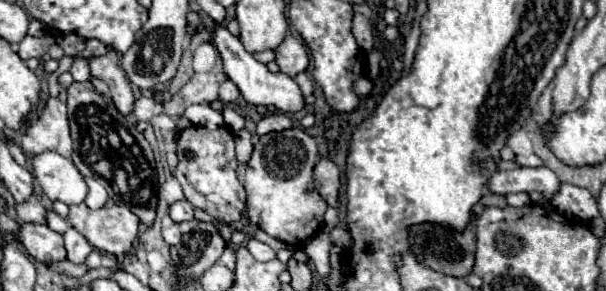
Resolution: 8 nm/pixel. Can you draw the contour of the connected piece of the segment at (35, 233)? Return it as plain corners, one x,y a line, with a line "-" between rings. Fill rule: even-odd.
22,223
20,225
20,241
26,249
26,253
46,265
58,263
66,259
64,249
64,237
56,231
52,231
46,225
34,225
34,223

